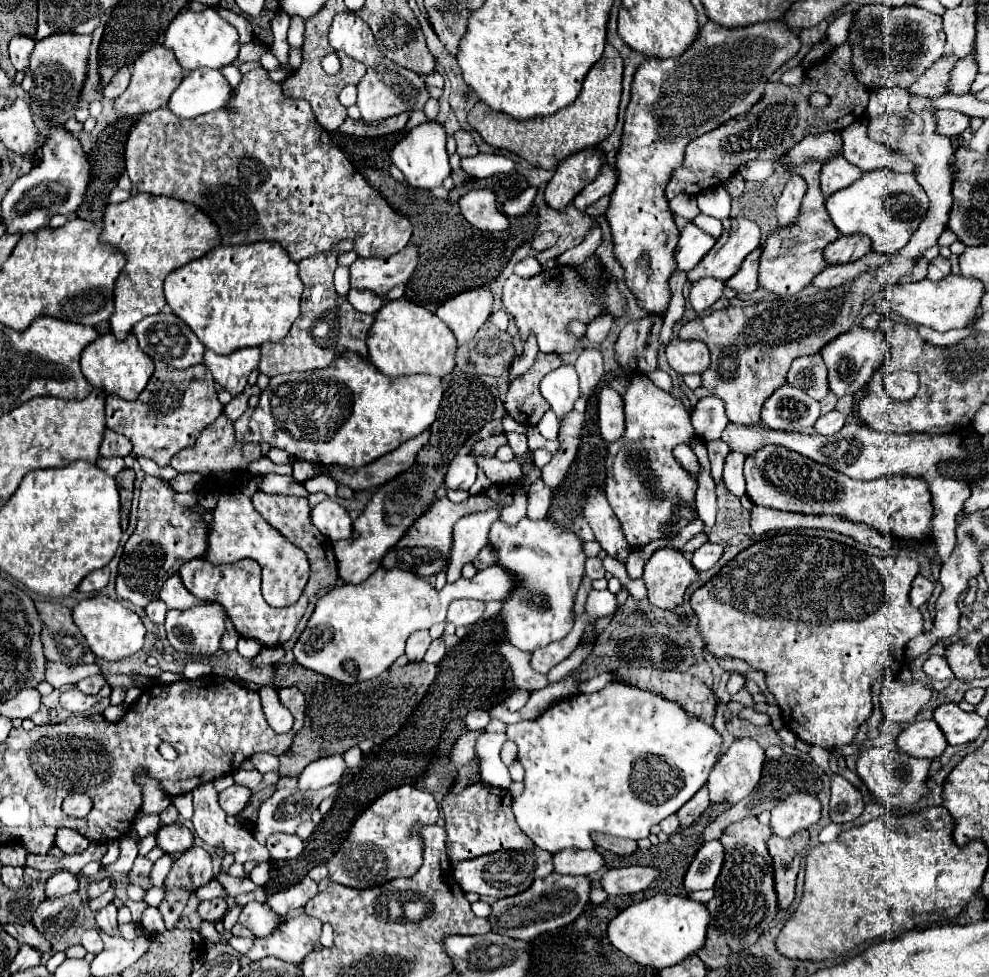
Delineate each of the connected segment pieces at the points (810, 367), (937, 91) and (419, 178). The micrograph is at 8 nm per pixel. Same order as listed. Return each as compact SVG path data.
M820 353L796 357L788 369L788 383L792 387L800 387L816 401L828 395L828 379L826 379L826 365Z
M946 53L942 55L942 59L938 59L938 63L934 63L934 67L930 67L912 87L910 93L916 95L926 95L926 97L938 97L946 93L946 79L950 73L950 67L954 67L954 55Z
M436 121L412 127L390 151L390 161L406 175L408 183L414 187L432 189L442 185L442 181L450 175L448 153L446 153L446 129Z

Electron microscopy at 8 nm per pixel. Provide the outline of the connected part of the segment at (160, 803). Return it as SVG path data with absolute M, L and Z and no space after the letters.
M146 771L136 775L136 783L142 787L142 811L144 813L162 813L170 805L170 797L164 793L158 781L154 781Z

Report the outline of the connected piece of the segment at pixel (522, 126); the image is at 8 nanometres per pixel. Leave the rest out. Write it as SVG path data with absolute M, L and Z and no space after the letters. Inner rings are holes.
M622 57L600 59L588 71L576 103L556 111L550 117L516 121L506 113L490 111L490 107L478 101L468 113L468 123L482 135L482 139L488 145L496 149L508 149L518 157L526 159L528 163L532 163L534 167L554 169L562 159L602 143L614 131L620 95L622 95Z

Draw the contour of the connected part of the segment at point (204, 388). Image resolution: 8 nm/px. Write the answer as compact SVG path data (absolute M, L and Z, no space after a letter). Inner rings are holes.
M156 363L154 375L150 377L146 389L140 393L140 397L136 401L124 401L116 395L108 395L106 397L106 425L128 437L132 441L132 451L138 457L150 457L152 461L156 461L160 467L170 465L170 459L186 449L192 447L196 437L202 433L202 429L206 429L208 425L212 425L216 421L216 417L224 411L222 403L216 397L216 387L214 387L214 379L210 375L210 371L206 369L206 365L194 365L190 369L178 371L174 367L166 367L166 363Z

